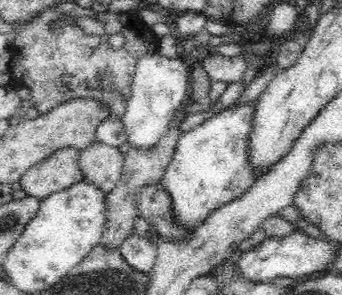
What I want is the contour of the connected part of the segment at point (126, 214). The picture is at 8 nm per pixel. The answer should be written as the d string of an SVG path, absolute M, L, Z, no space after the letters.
M191 98L186 99L186 102L175 111L167 131L161 136L160 142L157 143L155 147L130 147L128 151L124 153L124 163L120 181L116 183L116 186L105 197L105 202L107 202L107 222L105 232L102 235L101 244L107 246L107 248L119 248L121 243L123 243L129 235L133 234L136 219L140 217L137 207L137 193L141 191L141 187L151 185L151 183L159 183L162 180L166 167L172 160L177 140L182 134L179 125L181 125L181 121L189 115L185 109L187 109L187 105L192 102Z

